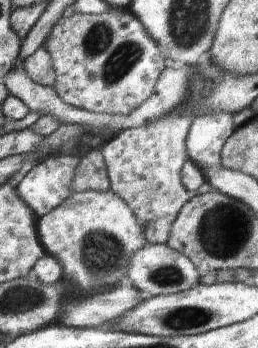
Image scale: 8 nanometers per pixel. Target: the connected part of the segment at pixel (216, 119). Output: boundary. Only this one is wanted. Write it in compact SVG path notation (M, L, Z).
M211 110L194 116L185 140L187 160L193 161L204 174L221 168L220 152L225 141L233 134L231 112Z

